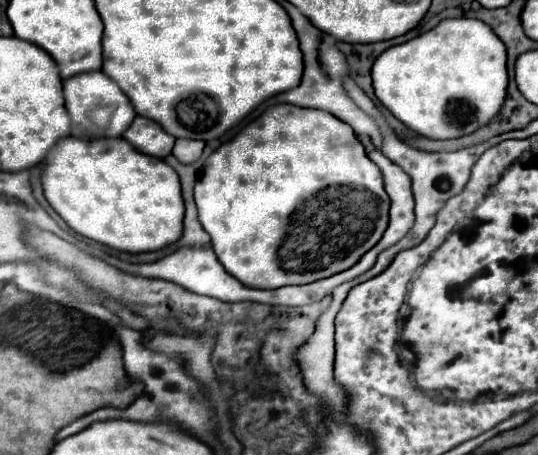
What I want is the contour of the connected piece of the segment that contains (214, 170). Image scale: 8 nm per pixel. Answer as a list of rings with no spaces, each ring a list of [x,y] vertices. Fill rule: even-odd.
[[[288,103],[286,105],[274,105],[268,111],[264,111],[256,121],[252,121],[248,127],[244,127],[232,141],[218,147],[206,159],[204,171],[202,171],[202,175],[200,175],[200,179],[196,181],[196,187],[194,187],[194,199],[196,199],[196,207],[198,207],[198,219],[200,219],[202,227],[204,227],[204,231],[212,239],[212,249],[214,249],[218,261],[224,265],[224,269],[230,275],[234,275],[236,279],[240,279],[244,285],[248,285],[252,289],[278,289],[278,287],[284,287],[284,285],[306,285],[306,283],[320,281],[320,279],[326,279],[326,277],[330,277],[334,273],[350,269],[352,265],[356,265],[360,261],[360,257],[366,251],[370,251],[380,241],[382,233],[388,227],[388,209],[390,209],[390,199],[388,199],[388,195],[384,191],[384,185],[382,185],[382,173],[368,159],[362,143],[358,141],[358,137],[352,131],[352,127],[342,123],[340,119],[332,117],[326,111],[304,109],[304,107],[296,107],[296,105],[288,105]],[[328,187],[336,189],[336,191],[340,191],[340,187],[346,187],[352,193],[328,193],[328,203],[320,213],[298,213],[298,209],[304,203],[318,197]],[[300,219],[304,219],[306,223],[304,225],[296,223]]]

